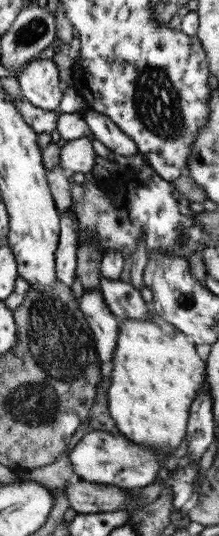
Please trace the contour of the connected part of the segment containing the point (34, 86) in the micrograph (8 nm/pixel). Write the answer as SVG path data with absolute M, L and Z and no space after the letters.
M42 59L30 62L17 76L24 100L29 101L34 107L44 111L59 110L65 87L60 83L58 68L52 59Z

